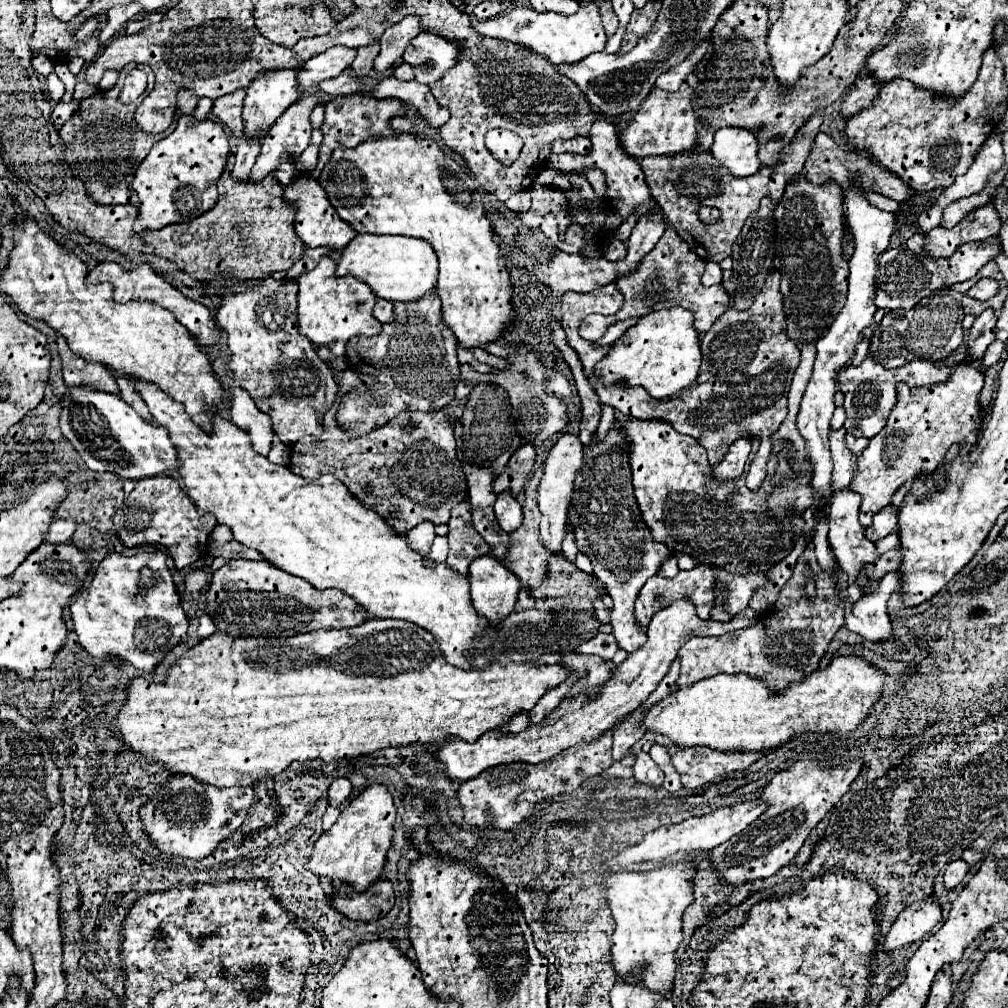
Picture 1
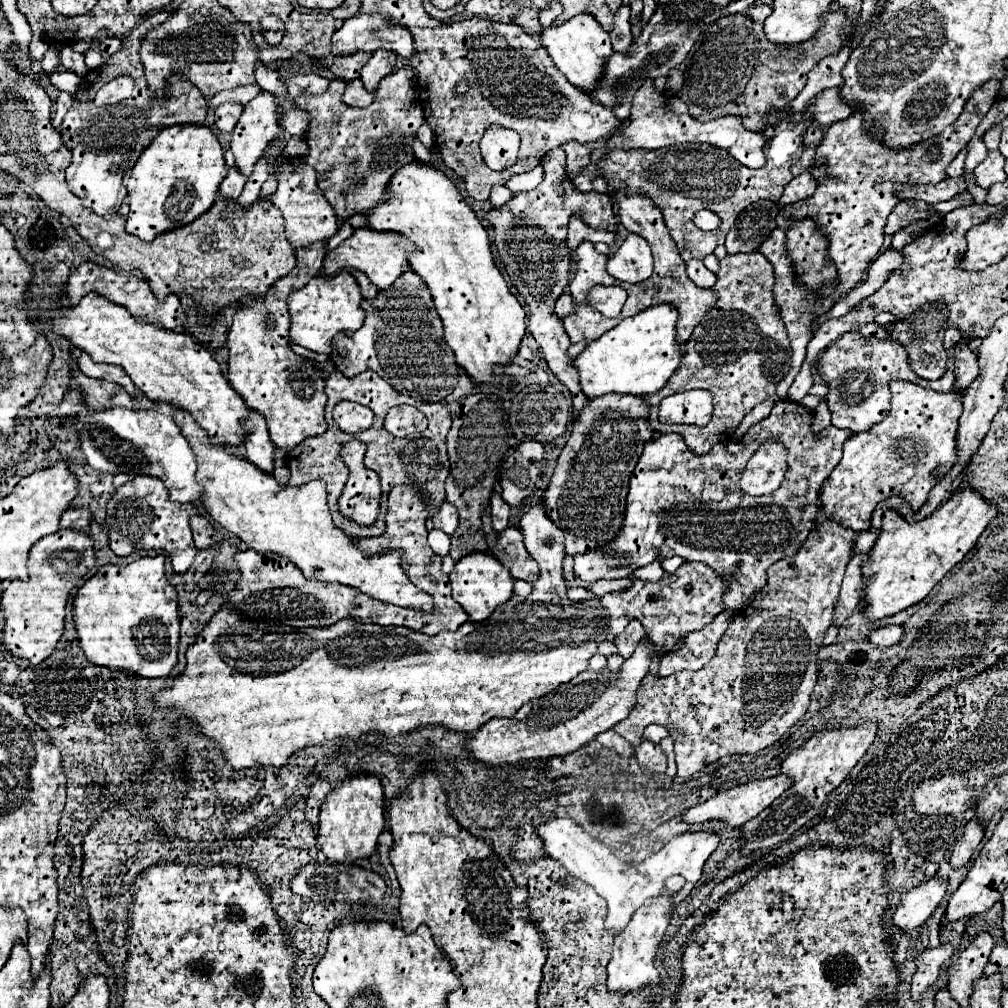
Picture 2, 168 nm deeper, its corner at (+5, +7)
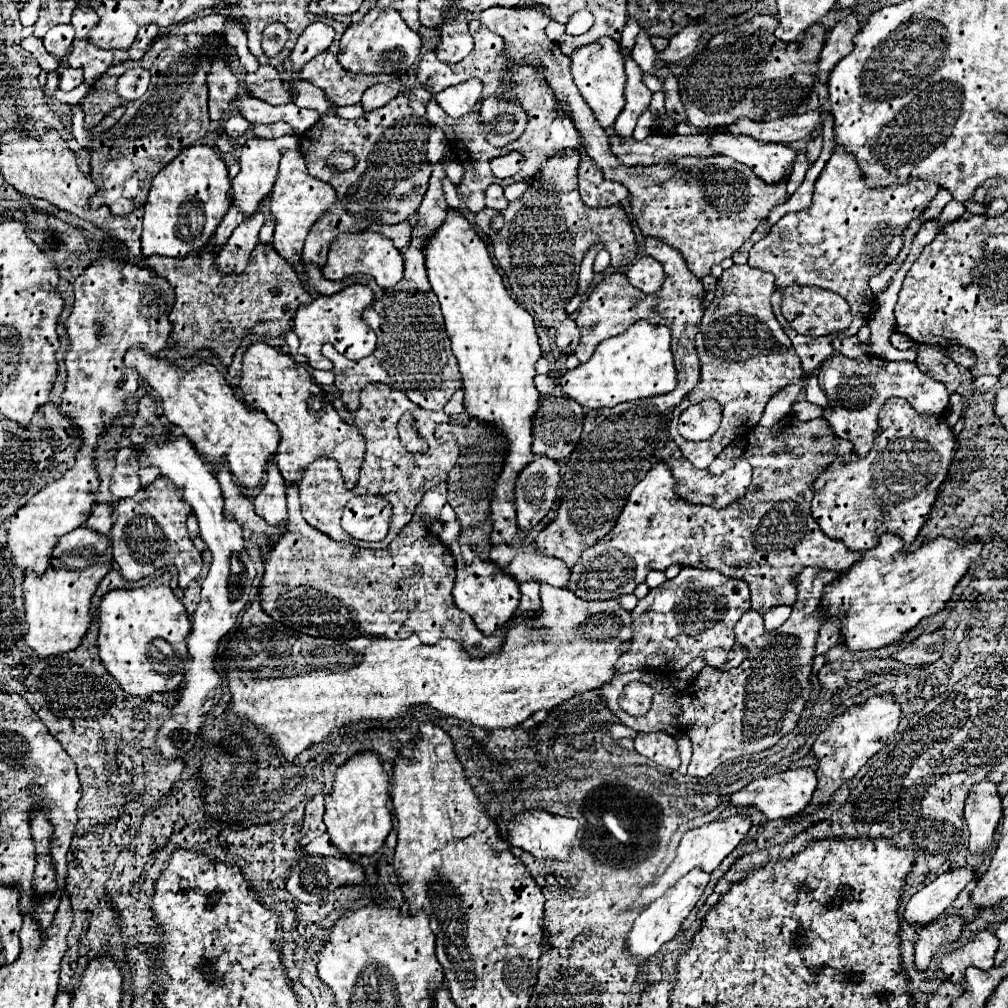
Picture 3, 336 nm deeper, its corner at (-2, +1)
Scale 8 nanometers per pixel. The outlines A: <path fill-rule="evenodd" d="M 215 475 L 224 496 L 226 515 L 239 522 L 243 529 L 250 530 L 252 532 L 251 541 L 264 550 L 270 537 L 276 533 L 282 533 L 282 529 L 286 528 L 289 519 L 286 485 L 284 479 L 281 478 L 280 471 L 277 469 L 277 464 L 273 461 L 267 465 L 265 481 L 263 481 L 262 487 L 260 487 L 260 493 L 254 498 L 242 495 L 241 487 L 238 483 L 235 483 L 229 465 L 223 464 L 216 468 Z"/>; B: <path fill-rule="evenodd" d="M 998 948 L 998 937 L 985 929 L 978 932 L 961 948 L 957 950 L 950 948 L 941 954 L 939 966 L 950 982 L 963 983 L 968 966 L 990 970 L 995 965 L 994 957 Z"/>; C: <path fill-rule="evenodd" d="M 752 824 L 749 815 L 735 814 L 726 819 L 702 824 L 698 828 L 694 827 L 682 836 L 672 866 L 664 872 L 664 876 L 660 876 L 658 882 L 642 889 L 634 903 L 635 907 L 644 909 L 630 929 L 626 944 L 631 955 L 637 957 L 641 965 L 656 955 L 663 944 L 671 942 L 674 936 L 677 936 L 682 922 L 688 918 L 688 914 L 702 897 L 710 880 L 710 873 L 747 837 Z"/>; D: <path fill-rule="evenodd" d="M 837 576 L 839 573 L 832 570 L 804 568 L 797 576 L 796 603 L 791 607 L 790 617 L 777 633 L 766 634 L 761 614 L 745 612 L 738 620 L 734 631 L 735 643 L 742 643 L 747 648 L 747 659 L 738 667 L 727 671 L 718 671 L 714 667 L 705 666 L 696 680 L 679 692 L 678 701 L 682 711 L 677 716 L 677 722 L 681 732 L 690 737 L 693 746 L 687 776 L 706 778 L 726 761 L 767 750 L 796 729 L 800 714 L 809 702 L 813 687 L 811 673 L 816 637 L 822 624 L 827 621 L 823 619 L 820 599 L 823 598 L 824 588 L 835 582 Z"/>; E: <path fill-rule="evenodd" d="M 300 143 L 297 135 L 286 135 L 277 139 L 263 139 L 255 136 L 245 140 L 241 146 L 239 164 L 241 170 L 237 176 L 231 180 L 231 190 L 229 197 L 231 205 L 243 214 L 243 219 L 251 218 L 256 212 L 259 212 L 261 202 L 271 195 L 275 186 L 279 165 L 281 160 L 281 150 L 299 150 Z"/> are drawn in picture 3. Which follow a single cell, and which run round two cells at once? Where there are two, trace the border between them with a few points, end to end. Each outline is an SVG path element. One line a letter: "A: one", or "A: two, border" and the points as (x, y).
A: two, border (252, 498), (252, 508), (265, 523), (282, 528)
B: one
C: two, border (709, 873), (698, 866), (690, 869), (644, 908)
D: one
E: one

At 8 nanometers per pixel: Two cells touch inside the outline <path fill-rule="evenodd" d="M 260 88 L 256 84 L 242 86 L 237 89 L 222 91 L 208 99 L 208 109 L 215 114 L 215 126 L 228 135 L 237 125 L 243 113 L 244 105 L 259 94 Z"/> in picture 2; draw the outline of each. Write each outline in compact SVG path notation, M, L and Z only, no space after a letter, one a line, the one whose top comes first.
M256 84L242 86L237 89L222 91L215 94L211 99L208 99L207 105L210 111L217 109L218 106L225 102L237 102L245 105L253 100L255 95L259 94L260 88Z
M225 102L218 106L217 109L212 110L215 114L215 126L228 135L237 125L237 121L243 113L244 105L237 102Z

